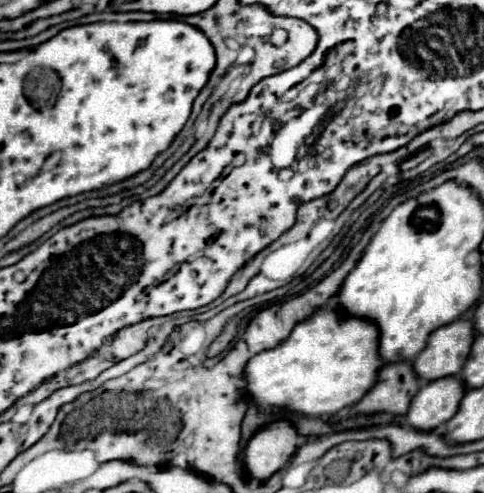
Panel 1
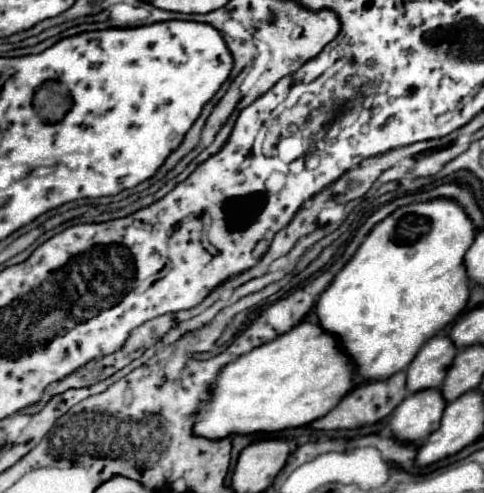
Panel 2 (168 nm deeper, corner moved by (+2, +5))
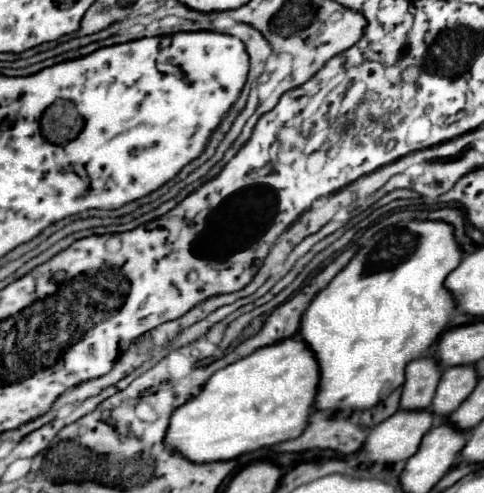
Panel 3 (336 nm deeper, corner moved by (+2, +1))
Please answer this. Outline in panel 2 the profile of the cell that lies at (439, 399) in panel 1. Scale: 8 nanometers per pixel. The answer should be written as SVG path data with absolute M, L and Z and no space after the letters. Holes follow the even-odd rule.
M422 390L422 392L410 394L408 398L404 398L400 402L400 406L388 418L390 430L392 430L394 438L402 438L402 442L422 442L434 430L438 430L444 408L446 408L446 402L444 402L444 398L442 398L442 394L438 390Z

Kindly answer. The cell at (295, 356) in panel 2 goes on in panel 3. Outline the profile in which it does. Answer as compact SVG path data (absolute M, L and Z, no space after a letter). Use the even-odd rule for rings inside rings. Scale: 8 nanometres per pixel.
M286 338L264 346L214 372L202 392L172 414L166 446L190 462L216 462L298 438L314 412L318 382L318 360L304 340Z

